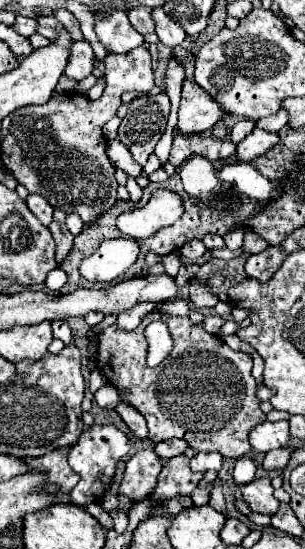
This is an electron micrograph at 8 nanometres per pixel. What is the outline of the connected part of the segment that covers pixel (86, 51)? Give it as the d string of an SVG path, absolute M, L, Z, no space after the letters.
M74 42L68 64L64 68L64 76L72 80L82 80L90 76L94 68L94 50L88 42Z

